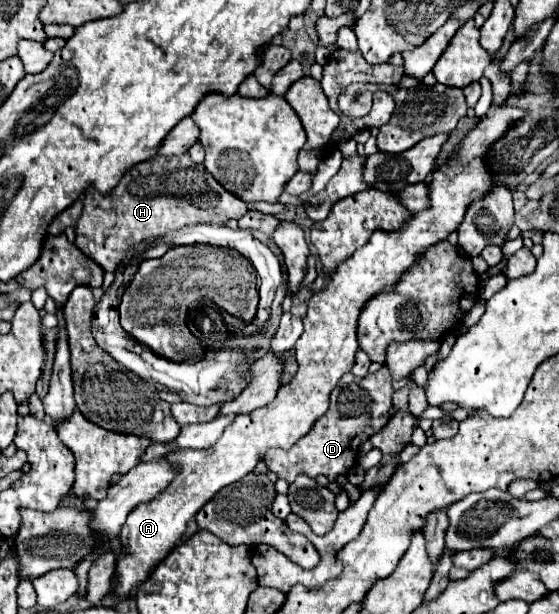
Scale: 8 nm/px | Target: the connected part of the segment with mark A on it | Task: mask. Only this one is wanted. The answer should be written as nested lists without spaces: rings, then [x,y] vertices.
[[[491,106],[487,110],[487,114],[479,120],[479,124],[465,136],[465,140],[461,140],[461,144],[457,146],[457,152],[449,158],[449,162],[441,164],[435,172],[433,178],[429,182],[429,208],[425,212],[417,212],[413,214],[409,220],[405,220],[405,224],[393,232],[385,232],[385,230],[375,230],[373,236],[369,238],[369,242],[361,248],[357,248],[347,260],[343,260],[341,264],[337,264],[335,272],[331,274],[331,280],[325,288],[317,290],[313,294],[313,298],[309,300],[309,310],[307,316],[303,318],[305,330],[301,334],[301,338],[295,344],[295,354],[297,354],[297,362],[299,362],[299,370],[295,374],[295,378],[287,384],[281,386],[275,400],[259,410],[253,410],[251,414],[239,414],[223,432],[223,436],[217,440],[215,446],[207,448],[207,450],[181,450],[181,452],[173,452],[169,456],[165,456],[167,460],[173,460],[173,464],[181,464],[177,470],[175,480],[171,482],[171,486],[161,492],[155,500],[147,502],[147,504],[139,504],[127,518],[123,530],[121,530],[121,542],[127,548],[129,554],[119,554],[117,560],[117,572],[115,572],[115,594],[119,596],[129,596],[129,592],[139,586],[141,582],[145,582],[151,574],[151,570],[173,550],[173,546],[177,546],[177,540],[181,540],[181,534],[185,532],[187,522],[199,512],[199,508],[203,508],[221,488],[241,480],[243,476],[247,476],[249,472],[255,470],[255,466],[263,460],[265,452],[269,448],[283,448],[289,450],[301,436],[305,436],[317,416],[323,416],[329,408],[329,394],[335,388],[335,384],[339,382],[339,378],[343,374],[347,374],[353,364],[355,364],[355,354],[359,350],[359,342],[357,342],[357,320],[361,310],[365,308],[365,304],[375,298],[377,294],[383,292],[391,292],[395,288],[395,284],[401,280],[401,276],[405,274],[405,270],[409,270],[411,266],[417,264],[417,260],[425,254],[425,250],[437,242],[447,240],[447,236],[451,232],[455,232],[469,208],[469,204],[481,200],[485,194],[491,192],[493,188],[493,172],[489,168],[489,148],[491,144],[497,142],[497,138],[501,138],[513,124],[515,120],[523,120],[525,118],[525,110],[513,108],[513,106]]]

